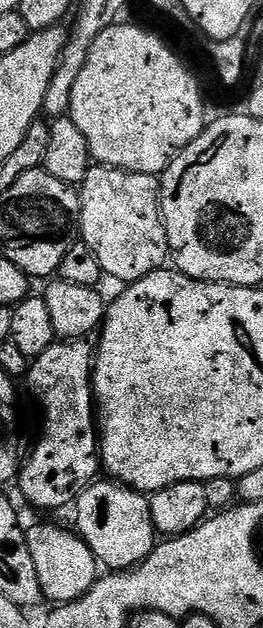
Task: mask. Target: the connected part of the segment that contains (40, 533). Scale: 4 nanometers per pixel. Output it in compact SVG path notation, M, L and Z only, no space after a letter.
M36 524L26 532L30 546L30 558L34 558L34 570L38 570L38 582L44 592L44 600L53 605L68 604L82 598L90 586L94 586L98 565L90 546L75 532L59 528L56 524Z

